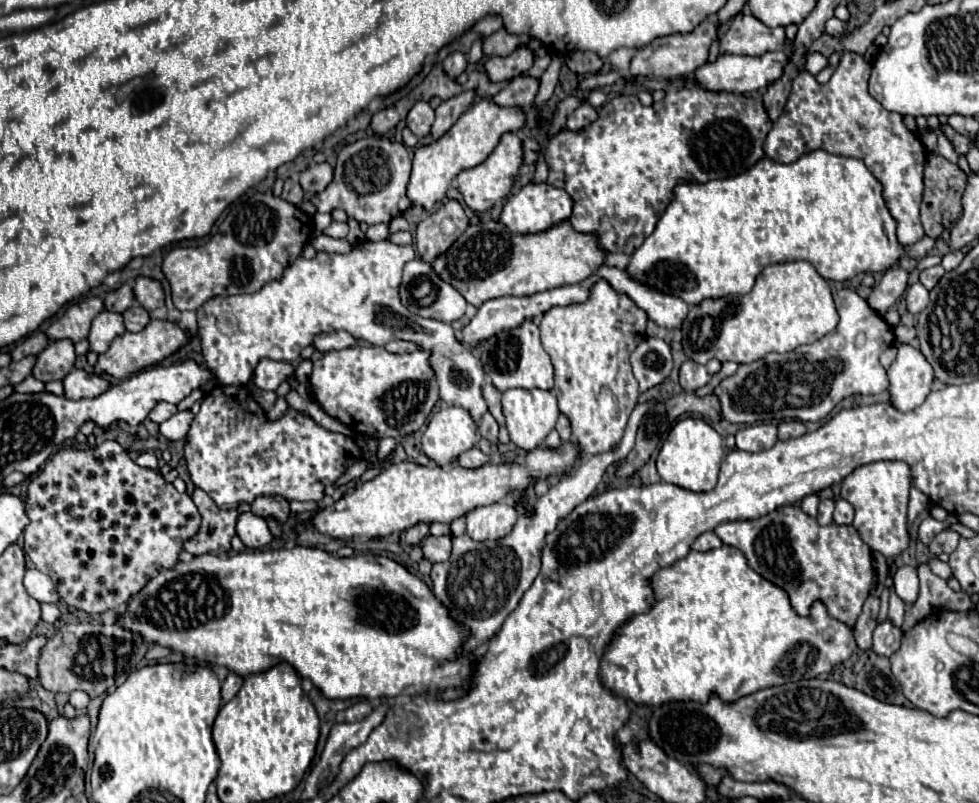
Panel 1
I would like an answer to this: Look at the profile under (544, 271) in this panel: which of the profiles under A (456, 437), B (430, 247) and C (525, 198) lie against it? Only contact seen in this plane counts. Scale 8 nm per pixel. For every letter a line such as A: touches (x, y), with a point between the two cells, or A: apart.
A: apart
B: touches (453, 243)
C: touches (528, 233)

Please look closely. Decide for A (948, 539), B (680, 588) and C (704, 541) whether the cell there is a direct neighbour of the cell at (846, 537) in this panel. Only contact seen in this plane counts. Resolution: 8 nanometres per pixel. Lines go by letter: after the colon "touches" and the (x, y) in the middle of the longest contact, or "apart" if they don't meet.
A: apart
B: touches (786, 590)
C: touches (718, 537)

